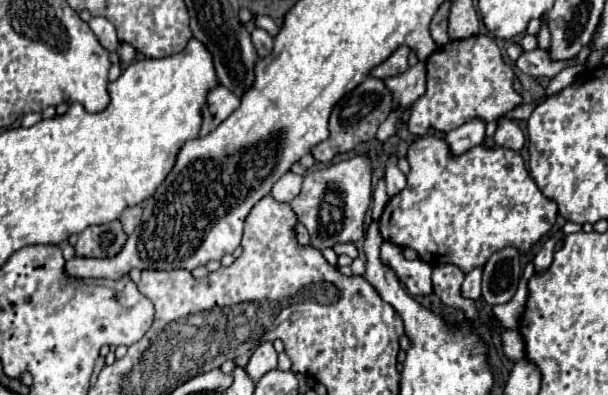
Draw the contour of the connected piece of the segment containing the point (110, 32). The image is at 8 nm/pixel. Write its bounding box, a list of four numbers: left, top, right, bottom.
[89,18,119,52]

